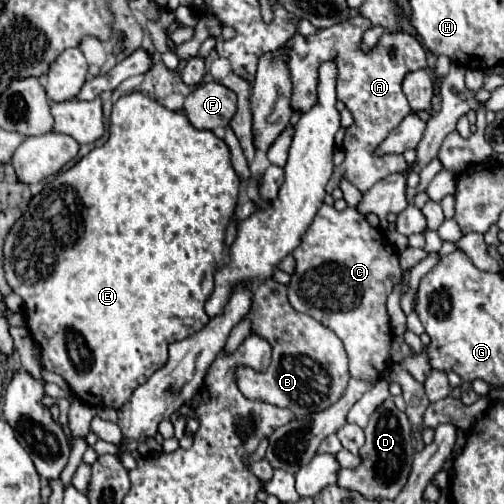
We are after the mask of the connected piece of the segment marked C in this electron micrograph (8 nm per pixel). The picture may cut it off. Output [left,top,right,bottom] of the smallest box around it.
[289,204,401,380]

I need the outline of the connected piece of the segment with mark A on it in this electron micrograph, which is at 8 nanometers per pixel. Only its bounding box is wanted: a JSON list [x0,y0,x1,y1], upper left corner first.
[287,16,427,194]

